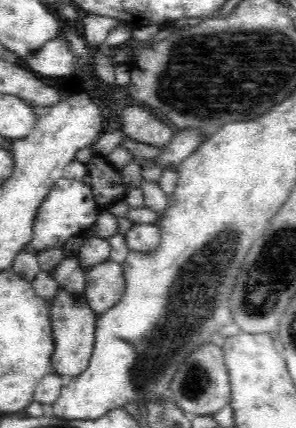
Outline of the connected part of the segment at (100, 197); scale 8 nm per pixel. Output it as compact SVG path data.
M91 158L87 164L95 201L102 206L124 200L120 174L104 158Z

